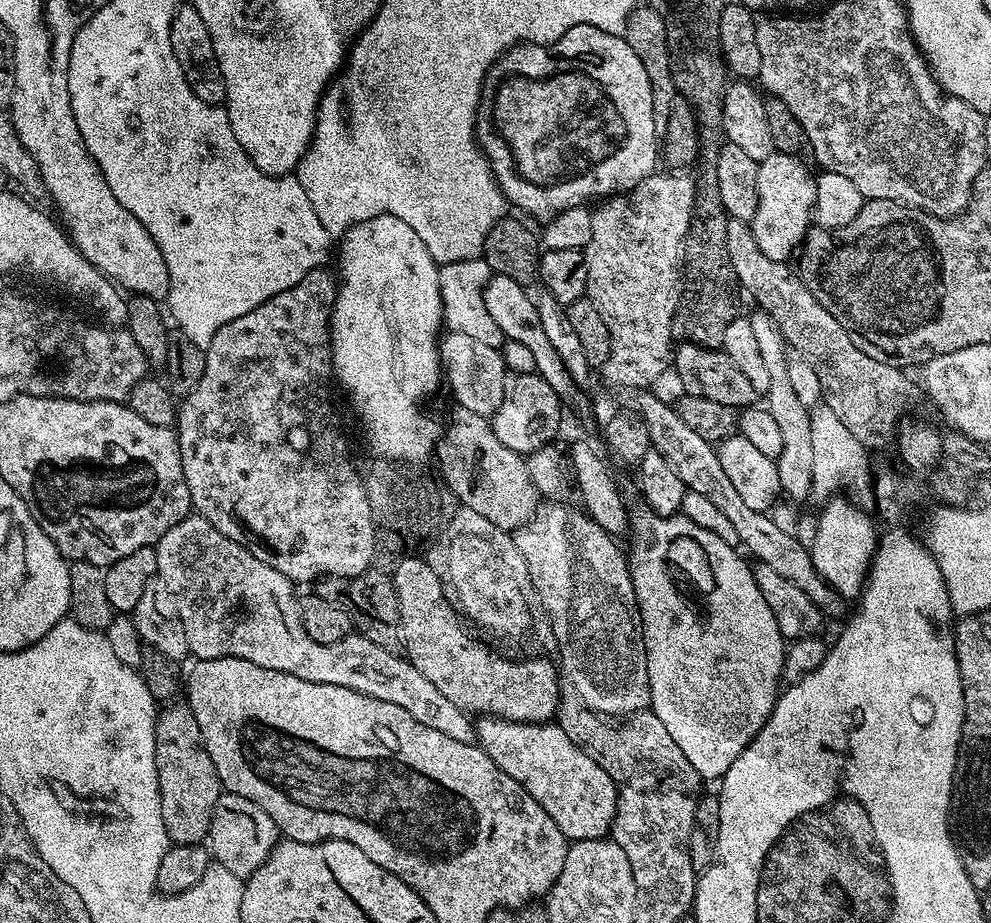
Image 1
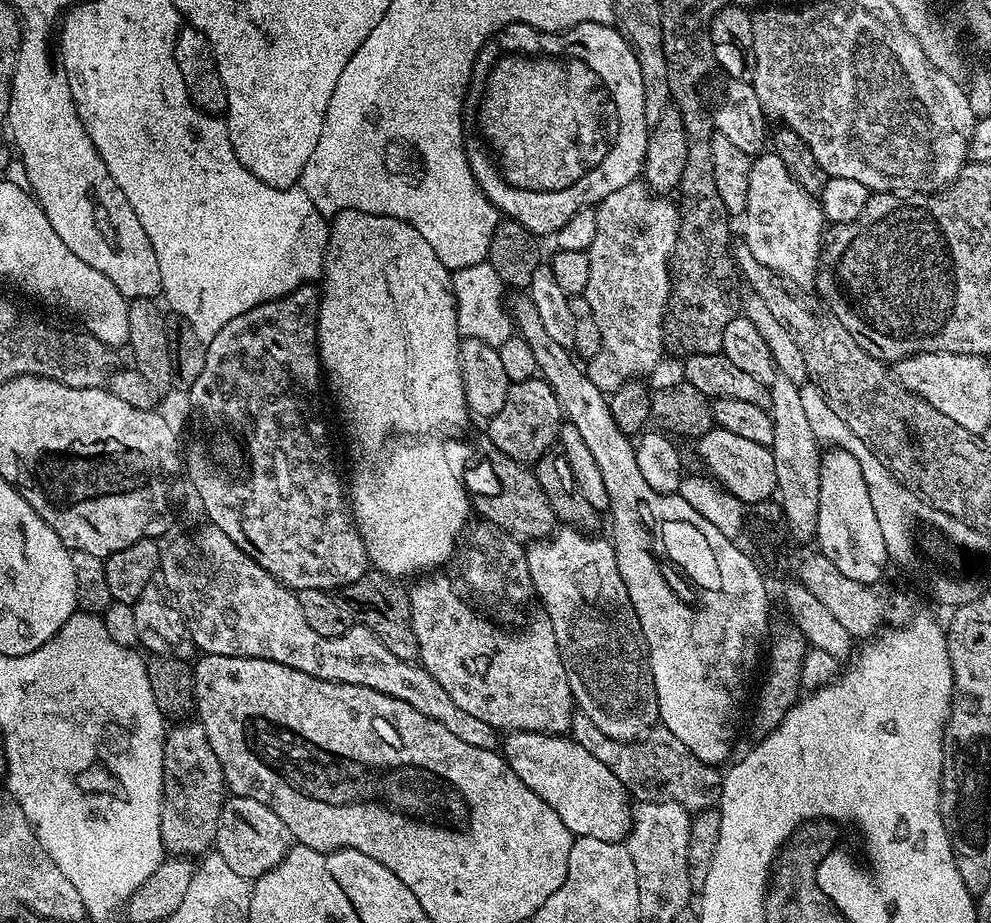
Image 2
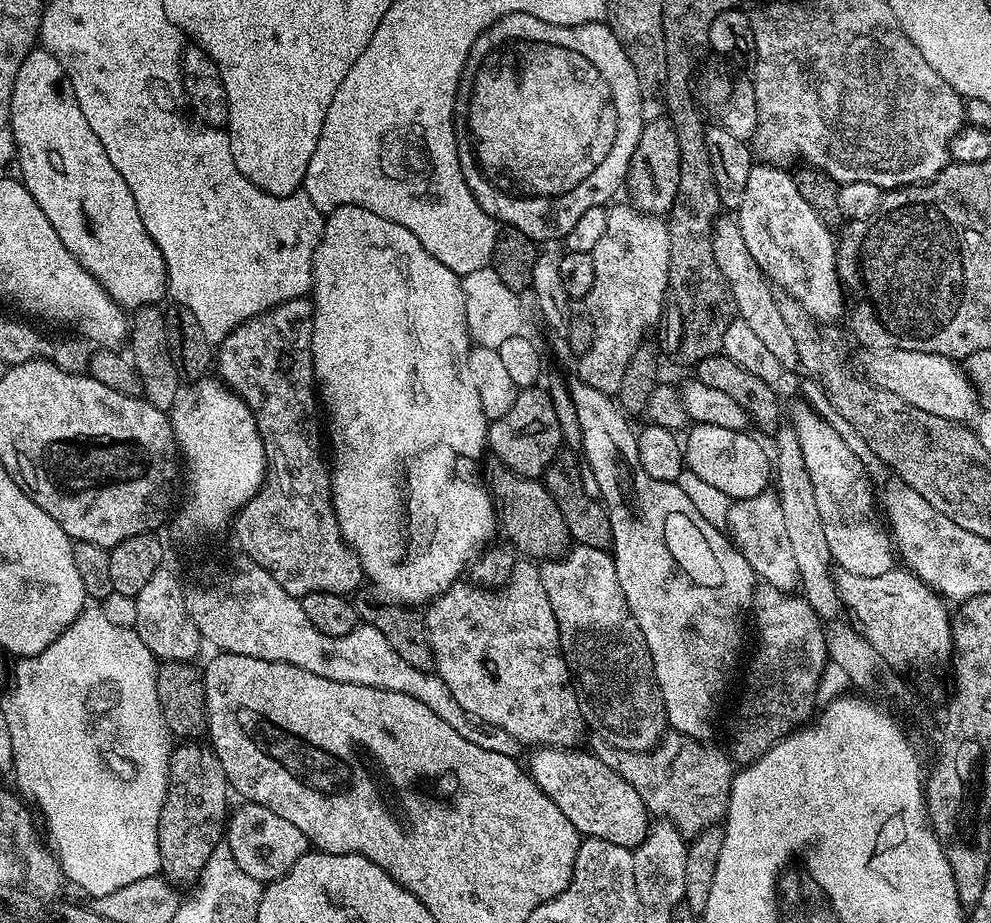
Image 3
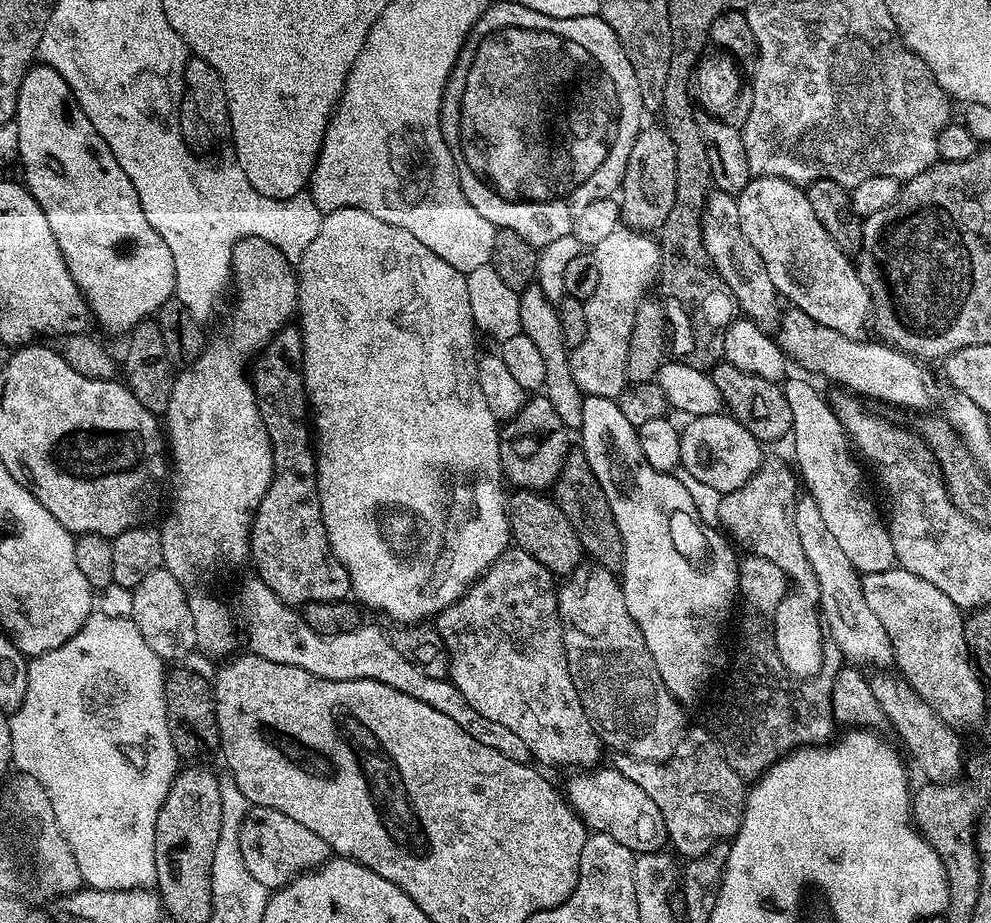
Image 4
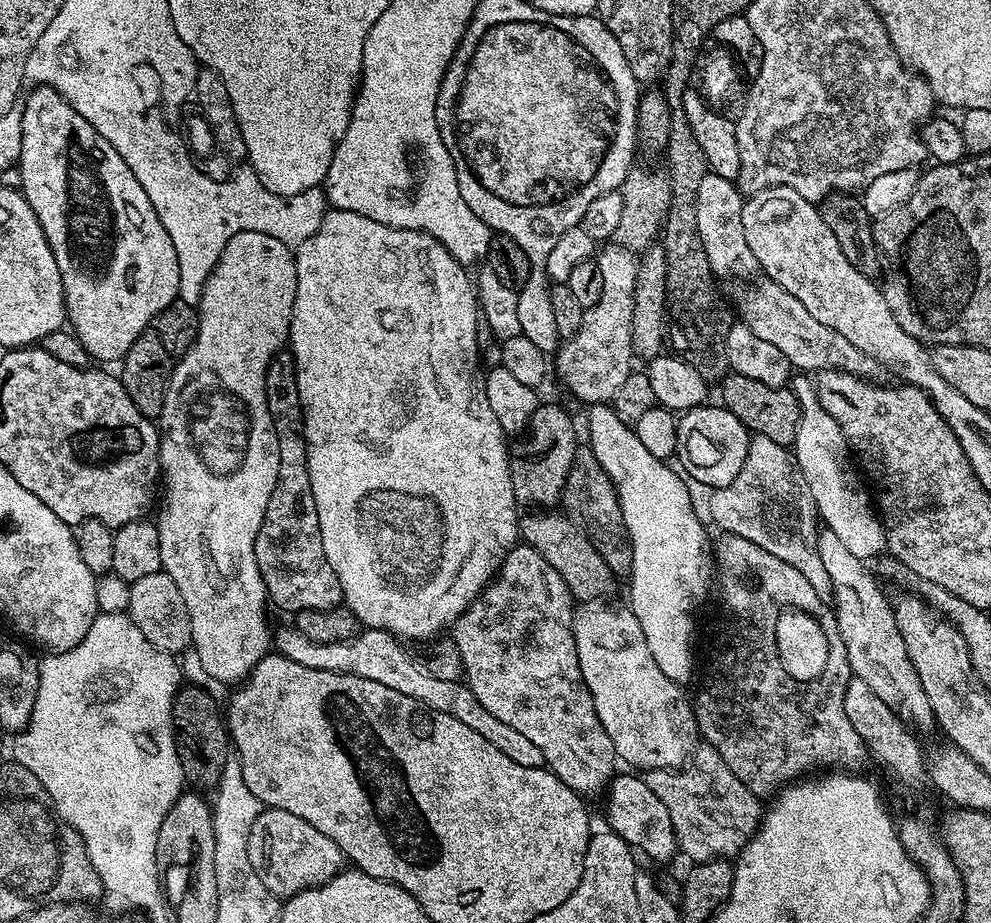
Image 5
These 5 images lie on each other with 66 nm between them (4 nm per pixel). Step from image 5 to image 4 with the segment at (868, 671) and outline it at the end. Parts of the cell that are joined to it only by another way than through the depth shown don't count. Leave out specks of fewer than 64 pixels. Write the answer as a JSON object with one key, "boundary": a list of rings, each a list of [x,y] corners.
{"boundary":[[[809,494],[801,495],[797,499],[794,526],[798,526],[798,538],[802,542],[806,562],[810,562],[810,570],[816,579],[818,597],[820,596],[819,611],[822,613],[831,643],[837,644],[841,653],[857,665],[877,664],[880,667],[877,669],[887,669],[884,667],[887,664],[891,665],[894,657],[886,626],[882,626],[882,622],[878,622],[878,614],[874,614],[874,610],[866,606],[866,598],[860,589],[861,577],[858,571],[849,558],[846,558],[845,551],[838,546],[837,539],[830,534],[829,527],[822,520],[818,504]]]}

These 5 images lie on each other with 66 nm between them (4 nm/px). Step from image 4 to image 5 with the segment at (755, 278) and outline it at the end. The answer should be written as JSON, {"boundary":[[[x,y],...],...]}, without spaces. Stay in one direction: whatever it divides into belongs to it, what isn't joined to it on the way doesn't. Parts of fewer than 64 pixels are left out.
{"boundary":[[[709,172],[698,186],[698,234],[706,250],[713,273],[725,272],[728,276],[752,276],[758,265],[746,243],[746,230],[742,230],[742,206],[745,197],[733,181]]]}

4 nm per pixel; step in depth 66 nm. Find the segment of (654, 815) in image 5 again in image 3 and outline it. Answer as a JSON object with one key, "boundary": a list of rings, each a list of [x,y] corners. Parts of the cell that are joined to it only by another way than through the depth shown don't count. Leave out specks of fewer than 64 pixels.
{"boundary":[[[533,747],[528,764],[526,760],[526,771],[542,794],[546,794],[546,798],[550,798],[550,802],[554,802],[570,822],[574,822],[581,837],[614,842],[614,846],[635,850],[646,838],[650,827],[648,807],[626,778],[614,774],[614,770],[593,756],[591,751],[580,751],[579,747]]]}

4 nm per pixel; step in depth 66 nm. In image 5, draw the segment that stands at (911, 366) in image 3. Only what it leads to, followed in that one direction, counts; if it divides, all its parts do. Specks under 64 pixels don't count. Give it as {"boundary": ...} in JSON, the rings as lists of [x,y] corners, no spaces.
{"boundary":[[[767,278],[759,279],[760,282],[739,292],[736,300],[736,309],[739,319],[754,330],[758,338],[773,343],[785,354],[791,362],[793,369],[800,372],[817,372],[826,369],[838,369],[840,371],[854,373],[863,379],[873,379],[882,372],[876,360],[870,358],[862,350],[851,345],[842,334],[831,330],[814,318],[814,314],[790,294],[782,286],[778,286]]]}

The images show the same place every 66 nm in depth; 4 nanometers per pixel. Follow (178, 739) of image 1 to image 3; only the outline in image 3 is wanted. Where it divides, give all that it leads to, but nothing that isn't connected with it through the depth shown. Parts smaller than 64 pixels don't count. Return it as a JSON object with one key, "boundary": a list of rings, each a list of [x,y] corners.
{"boundary":[[[180,742],[173,747],[168,767],[168,789],[158,822],[160,872],[172,884],[195,885],[200,871],[221,844],[230,815],[230,785],[215,752],[204,742]]]}

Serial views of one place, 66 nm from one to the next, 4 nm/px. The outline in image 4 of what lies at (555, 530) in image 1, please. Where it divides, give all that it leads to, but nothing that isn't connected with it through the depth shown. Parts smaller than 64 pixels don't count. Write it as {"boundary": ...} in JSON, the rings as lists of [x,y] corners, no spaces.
{"boundary":[[[599,566],[591,567],[577,568],[559,585],[556,593],[570,678],[578,690],[578,698],[590,722],[600,733],[601,741],[607,747],[609,744],[613,753],[625,752],[628,756],[643,760],[669,760],[685,731],[685,709],[680,701],[673,698],[670,690],[666,690],[654,666],[654,658],[650,658],[646,638],[642,638],[638,622],[634,622],[634,618],[630,618],[630,610],[626,610],[624,589],[617,573]]]}

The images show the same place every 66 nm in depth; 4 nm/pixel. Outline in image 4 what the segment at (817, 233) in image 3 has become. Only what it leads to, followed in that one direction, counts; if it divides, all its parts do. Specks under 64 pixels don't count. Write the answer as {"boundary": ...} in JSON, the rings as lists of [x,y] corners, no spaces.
{"boundary":[[[757,176],[749,182],[749,184],[746,186],[746,190],[742,190],[740,192],[739,196],[736,197],[736,201],[738,202],[738,218],[742,218],[742,234],[746,234],[746,238],[750,238],[750,246],[754,246],[754,250],[758,250],[758,258],[762,258],[762,262],[766,266],[766,274],[770,274],[770,282],[774,282],[777,293],[779,293],[779,295],[783,297],[785,301],[787,301],[786,299],[793,300],[793,302],[791,303],[795,305],[797,309],[800,309],[808,314],[816,324],[821,324],[822,326],[829,327],[831,330],[837,331],[840,334],[844,334],[845,336],[847,336],[847,338],[856,340],[861,339],[861,337],[865,335],[863,332],[866,331],[867,328],[869,331],[870,328],[870,317],[872,315],[872,299],[870,298],[870,294],[866,290],[866,286],[862,286],[862,278],[860,277],[857,265],[853,263],[853,261],[852,264],[850,261],[848,261],[851,260],[849,253],[843,252],[840,247],[834,242],[834,238],[830,238],[830,234],[826,234],[826,226],[822,226],[822,222],[818,222],[818,217],[814,215],[814,210],[810,207],[807,191],[805,191],[805,189],[801,187],[801,185],[791,184],[789,180],[783,180],[783,178],[781,178],[780,176]]]}

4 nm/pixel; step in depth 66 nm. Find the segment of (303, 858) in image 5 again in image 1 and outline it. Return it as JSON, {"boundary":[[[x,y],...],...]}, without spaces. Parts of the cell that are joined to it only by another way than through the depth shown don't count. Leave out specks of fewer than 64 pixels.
{"boundary":[[[222,794],[218,798],[206,841],[207,850],[215,863],[230,870],[230,874],[247,878],[254,874],[254,870],[258,870],[258,866],[262,866],[262,862],[266,862],[276,843],[276,823],[270,814],[266,814],[266,810],[262,810],[262,806],[254,806],[254,802],[231,794]]]}

